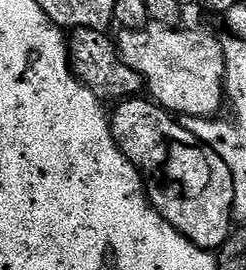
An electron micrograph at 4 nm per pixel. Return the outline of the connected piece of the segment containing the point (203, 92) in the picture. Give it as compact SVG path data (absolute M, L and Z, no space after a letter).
M148 25L139 31L123 31L117 39L119 54L122 55L125 65L129 65L129 69L136 71L143 79L146 94L158 103L164 111L174 113L179 117L206 119L218 112L215 110L218 109L219 102L222 104L225 99L223 45L218 38L215 40L213 36L206 35L203 31L183 30L174 27Z

